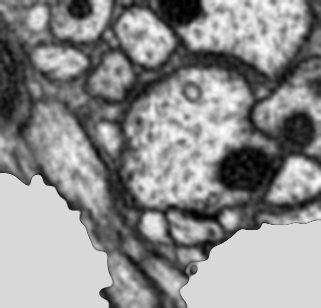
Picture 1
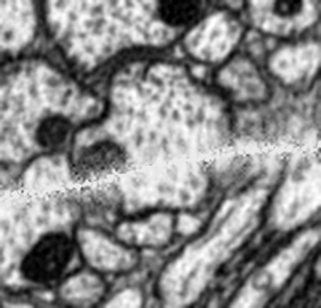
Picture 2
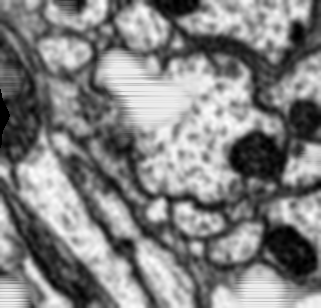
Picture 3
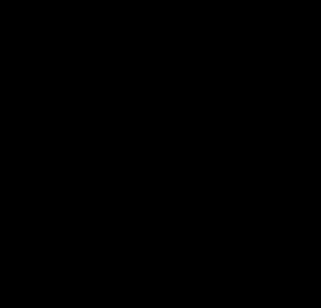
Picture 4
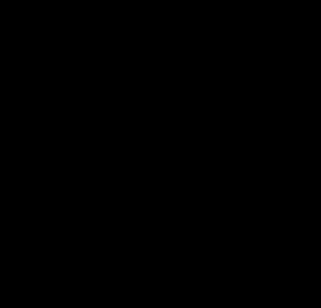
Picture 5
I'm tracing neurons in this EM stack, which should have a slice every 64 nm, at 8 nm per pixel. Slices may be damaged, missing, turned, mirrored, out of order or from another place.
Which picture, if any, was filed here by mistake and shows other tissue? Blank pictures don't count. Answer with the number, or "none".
none

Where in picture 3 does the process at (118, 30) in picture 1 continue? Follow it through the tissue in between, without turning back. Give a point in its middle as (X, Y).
(145, 30)

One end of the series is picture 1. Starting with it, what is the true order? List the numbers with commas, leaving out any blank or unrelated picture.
1, 2, 3

